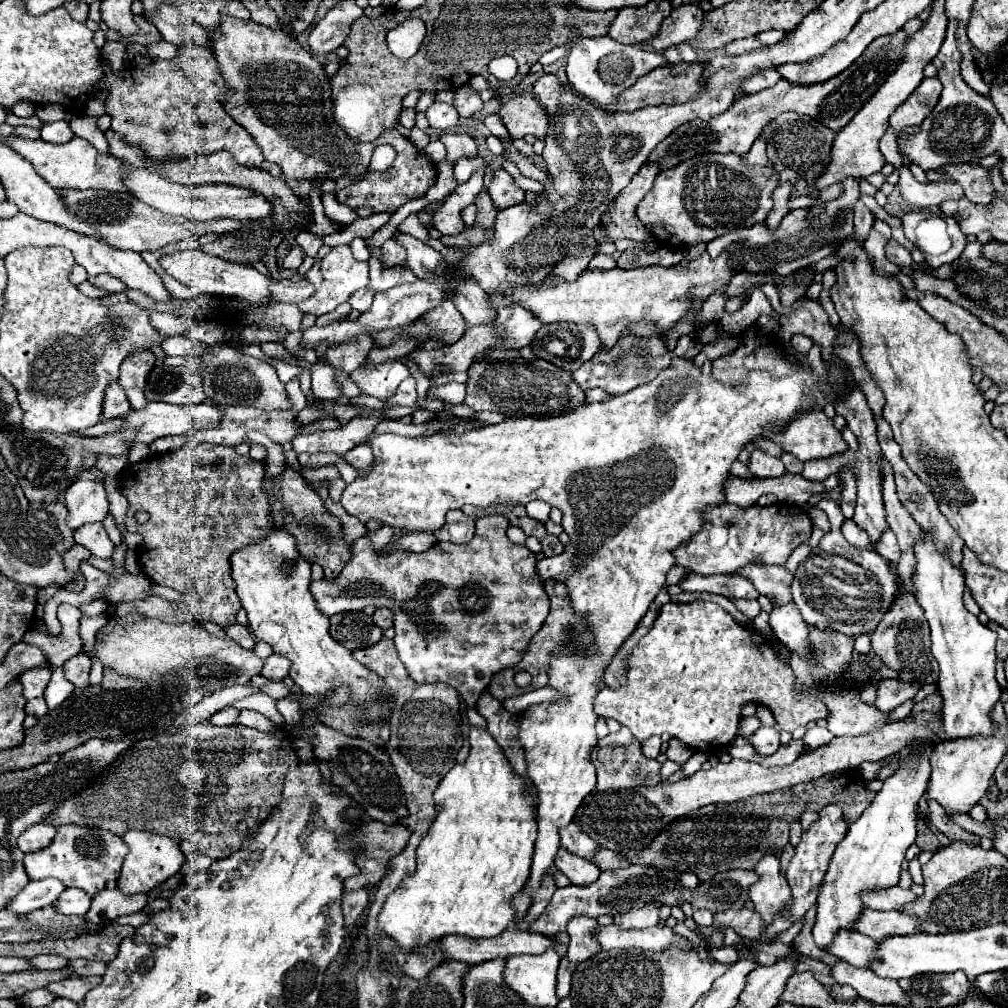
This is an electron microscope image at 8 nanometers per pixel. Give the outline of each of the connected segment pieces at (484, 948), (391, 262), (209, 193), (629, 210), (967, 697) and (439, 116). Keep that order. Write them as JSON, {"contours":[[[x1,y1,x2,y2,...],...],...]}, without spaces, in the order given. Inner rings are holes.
{"contours":[[[508,928,504,930,504,934,496,938,474,940,474,938,464,938,464,936,448,936,440,940,440,948,444,950,446,958,460,960,470,966,496,960,496,958,520,956,520,954,544,954,556,944,558,944,556,938,522,932,516,928]],[[390,238,390,240,386,240,386,242,382,244,382,258,384,258,384,260,380,260,380,262,382,262,384,268,402,266,404,260,406,260,404,250,400,250,400,246,398,246,398,242,396,242,394,238]],[[132,168,132,174,126,178,126,186,146,204,174,216,184,216,194,222,214,220,214,218,238,218,238,220,256,220,266,218,274,212,268,198,260,192,230,186,230,184,202,184,202,186,184,186,176,182,168,182,158,172,148,168]],[[642,166,638,174,632,178,632,182,620,192,612,212,608,214,606,224,602,226,606,240,598,242,600,254,612,254,616,238,628,238,628,240,642,242,650,236,644,224,636,216,636,206,646,196,646,192,652,188,654,178,656,178,656,166]],[[924,534,922,542,916,544,916,558,918,566,912,578,916,586,916,600,926,612,926,620,932,630,932,654,940,666,938,690,944,698,942,738,988,738,996,734,990,714,1002,694,1002,688,994,678,996,634,988,626,982,626,980,620,966,610,962,602,964,574,954,568,952,562,946,562,928,534]],[[434,102,428,110,426,110,426,118,430,122,430,128,434,130,446,130,456,126,458,122,458,112,454,106,444,104,444,102]]]}

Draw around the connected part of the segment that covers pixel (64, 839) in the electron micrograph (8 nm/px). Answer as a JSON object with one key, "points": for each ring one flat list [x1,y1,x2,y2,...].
{"points":[[72,824,60,826,56,830,58,830,56,838,48,848,24,856,26,874,30,876,30,880,54,876,54,878,60,878,68,888,70,886,82,888,90,896,104,890,108,880,118,880,120,866,128,852,120,836,108,834,108,830,84,828,84,826,72,826]]}

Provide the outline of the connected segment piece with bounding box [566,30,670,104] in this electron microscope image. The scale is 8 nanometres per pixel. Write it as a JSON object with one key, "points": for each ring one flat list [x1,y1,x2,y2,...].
{"points":[[572,30,566,74,568,74,568,80,572,82,572,86,580,94,584,94,600,104,612,104,612,98,616,98,616,90,624,90,624,86,632,86,636,82,636,78,648,74,650,70,654,70,658,66,662,68,668,64,670,62,662,54,632,48,632,46,620,44,608,36,586,38,578,30]]}

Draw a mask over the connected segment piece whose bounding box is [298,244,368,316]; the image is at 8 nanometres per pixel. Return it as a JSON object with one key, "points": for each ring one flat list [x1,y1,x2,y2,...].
{"points":[[348,244,336,246,324,258,322,266,322,286,314,290,314,294,300,302,298,308,302,314,322,316,332,312,338,304,348,302,348,298,368,286,368,262,358,262,352,256]]}

